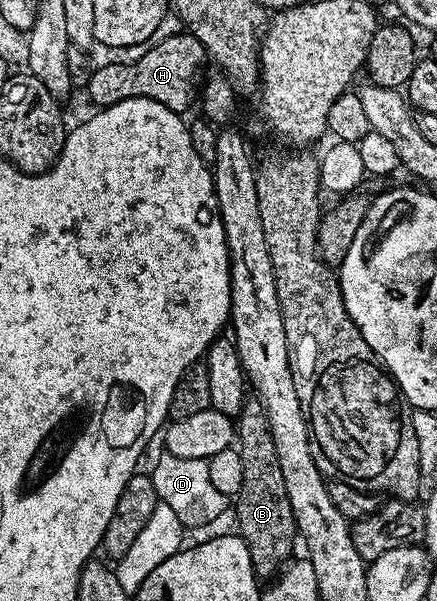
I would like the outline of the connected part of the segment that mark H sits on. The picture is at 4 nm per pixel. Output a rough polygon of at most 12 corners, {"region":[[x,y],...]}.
{"region":[[180,30],[143,58],[89,73],[100,108],[154,99],[182,114],[190,104],[200,40]]}

